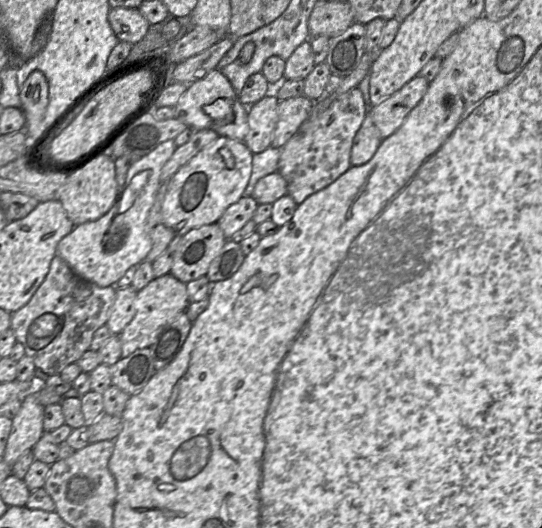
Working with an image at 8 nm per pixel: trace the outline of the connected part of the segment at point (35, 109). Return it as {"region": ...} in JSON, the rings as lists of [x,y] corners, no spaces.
{"region":[[[33,71],[26,79],[20,91],[20,100],[26,123],[40,123],[49,103],[48,82],[41,71]]]}

